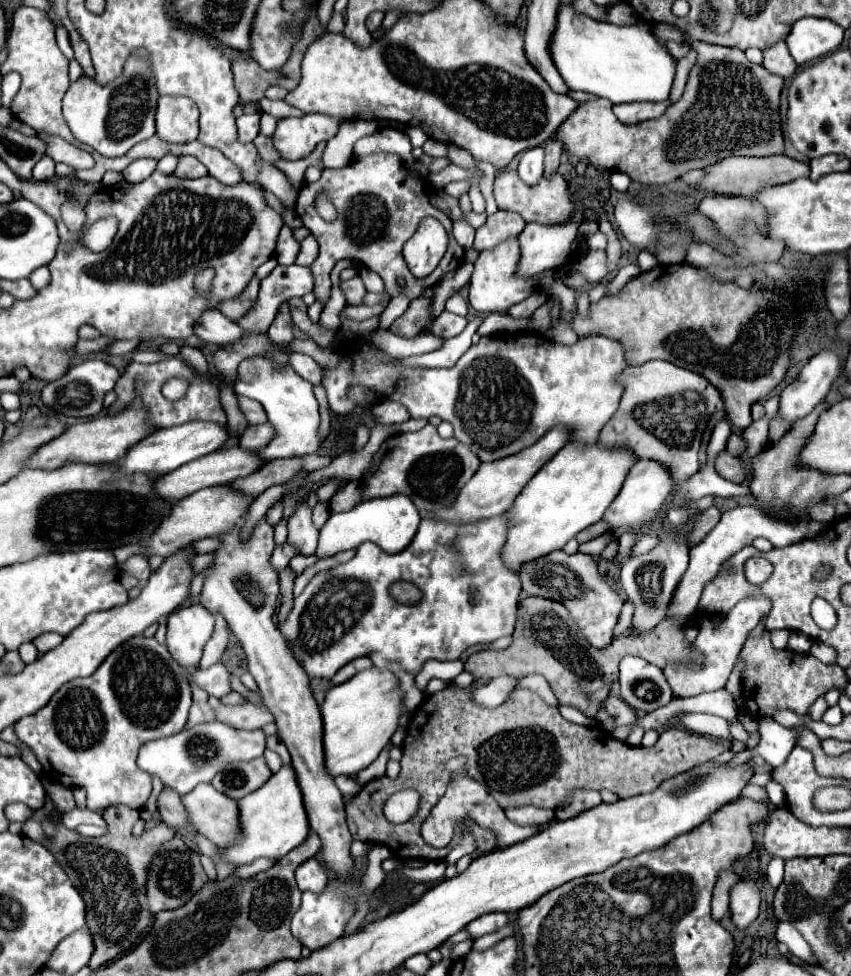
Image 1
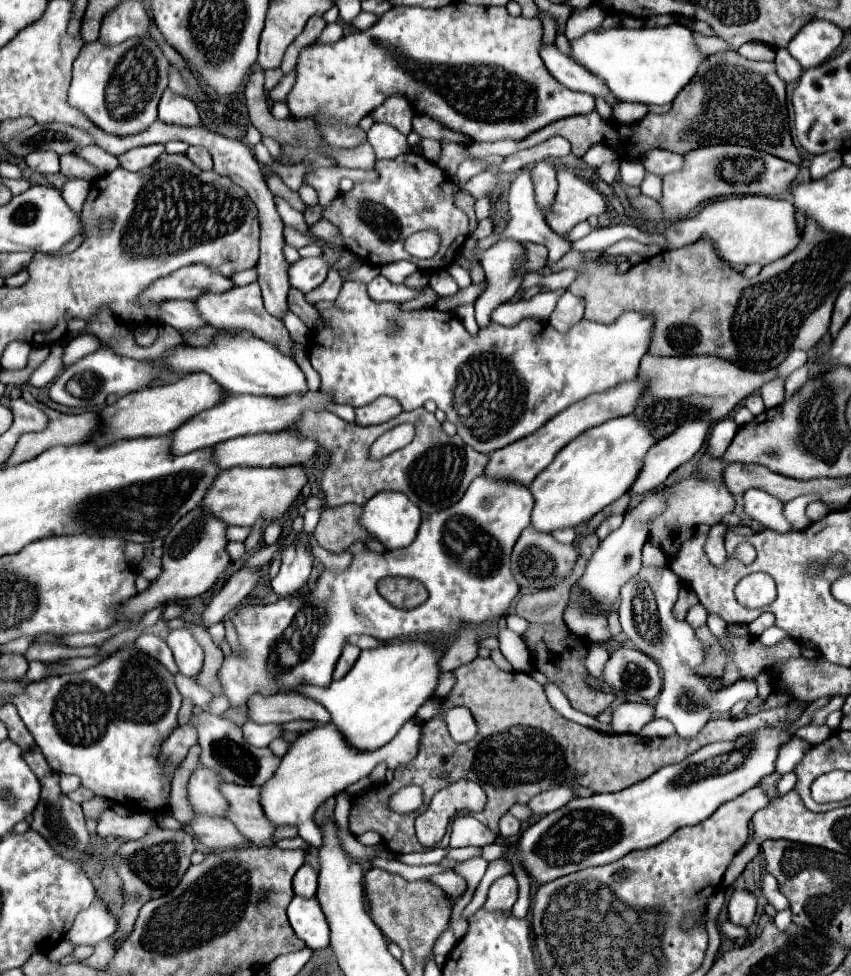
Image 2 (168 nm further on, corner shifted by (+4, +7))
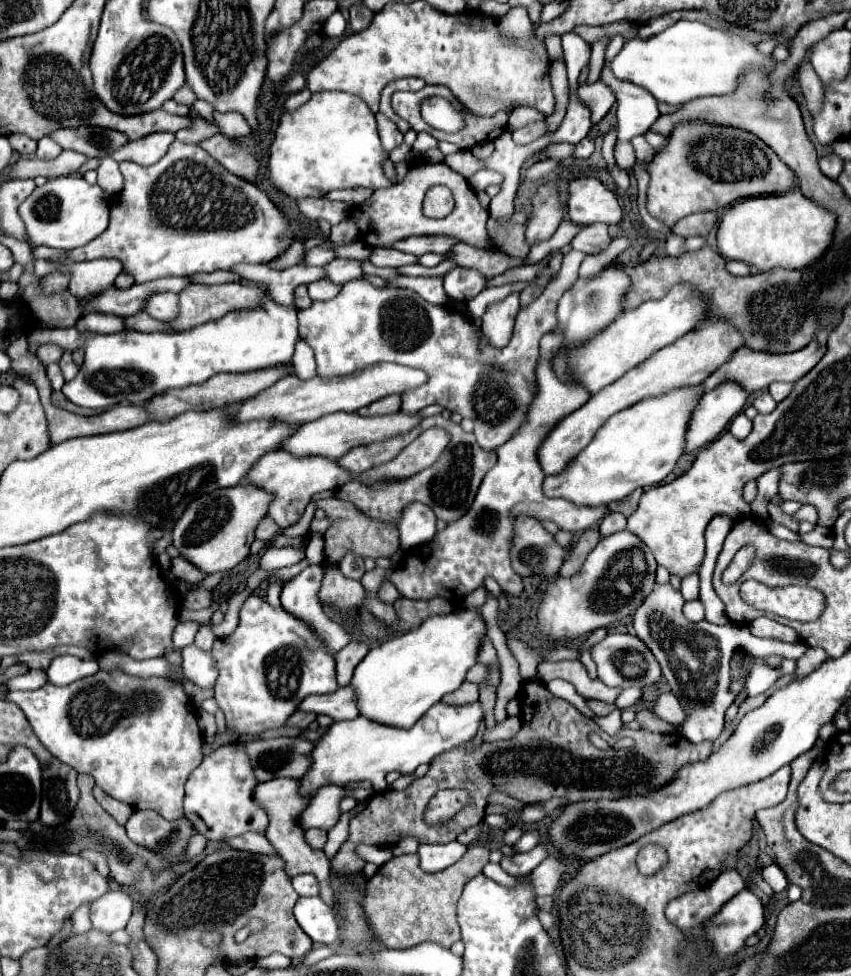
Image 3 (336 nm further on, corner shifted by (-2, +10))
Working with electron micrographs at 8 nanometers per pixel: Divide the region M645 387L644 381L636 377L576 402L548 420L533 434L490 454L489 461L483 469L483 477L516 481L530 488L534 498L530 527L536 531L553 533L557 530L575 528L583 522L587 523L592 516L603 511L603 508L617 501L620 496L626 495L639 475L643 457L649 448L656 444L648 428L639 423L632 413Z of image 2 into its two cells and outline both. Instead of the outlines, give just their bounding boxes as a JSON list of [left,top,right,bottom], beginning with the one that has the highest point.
[[483,377,645,487],[528,413,656,533]]

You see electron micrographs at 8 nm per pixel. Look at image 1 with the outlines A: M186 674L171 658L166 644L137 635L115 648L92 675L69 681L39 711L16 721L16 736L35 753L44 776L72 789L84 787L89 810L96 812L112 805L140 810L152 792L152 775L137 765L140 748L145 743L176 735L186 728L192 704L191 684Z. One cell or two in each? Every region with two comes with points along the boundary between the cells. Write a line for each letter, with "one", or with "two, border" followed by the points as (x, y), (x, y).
A: one

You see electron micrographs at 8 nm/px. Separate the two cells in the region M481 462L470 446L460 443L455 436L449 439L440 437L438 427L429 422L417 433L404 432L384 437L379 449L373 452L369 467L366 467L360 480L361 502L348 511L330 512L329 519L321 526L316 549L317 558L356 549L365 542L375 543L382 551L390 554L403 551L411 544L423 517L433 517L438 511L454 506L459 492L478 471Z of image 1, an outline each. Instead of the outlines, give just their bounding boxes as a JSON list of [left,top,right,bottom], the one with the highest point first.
[[360,422,481,517],[316,494,422,558]]

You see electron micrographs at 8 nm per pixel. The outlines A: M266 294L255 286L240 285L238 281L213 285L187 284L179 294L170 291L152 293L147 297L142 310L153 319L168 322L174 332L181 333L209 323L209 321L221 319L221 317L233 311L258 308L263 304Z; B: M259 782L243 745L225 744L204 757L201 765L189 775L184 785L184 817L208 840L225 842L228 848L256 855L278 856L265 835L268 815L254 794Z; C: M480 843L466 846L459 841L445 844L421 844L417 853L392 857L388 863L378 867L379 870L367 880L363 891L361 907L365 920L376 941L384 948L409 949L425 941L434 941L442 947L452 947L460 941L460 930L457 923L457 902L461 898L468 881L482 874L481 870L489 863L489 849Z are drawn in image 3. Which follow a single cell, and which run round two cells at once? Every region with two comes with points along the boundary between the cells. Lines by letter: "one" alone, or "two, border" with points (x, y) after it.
A: two, border (178, 294), (178, 312), (171, 320), (167, 321)
B: two, border (264, 834), (248, 831), (239, 836), (232, 836), (225, 842)
C: two, border (468, 846), (462, 856), (453, 864), (434, 872), (426, 871), (419, 865), (418, 852)

